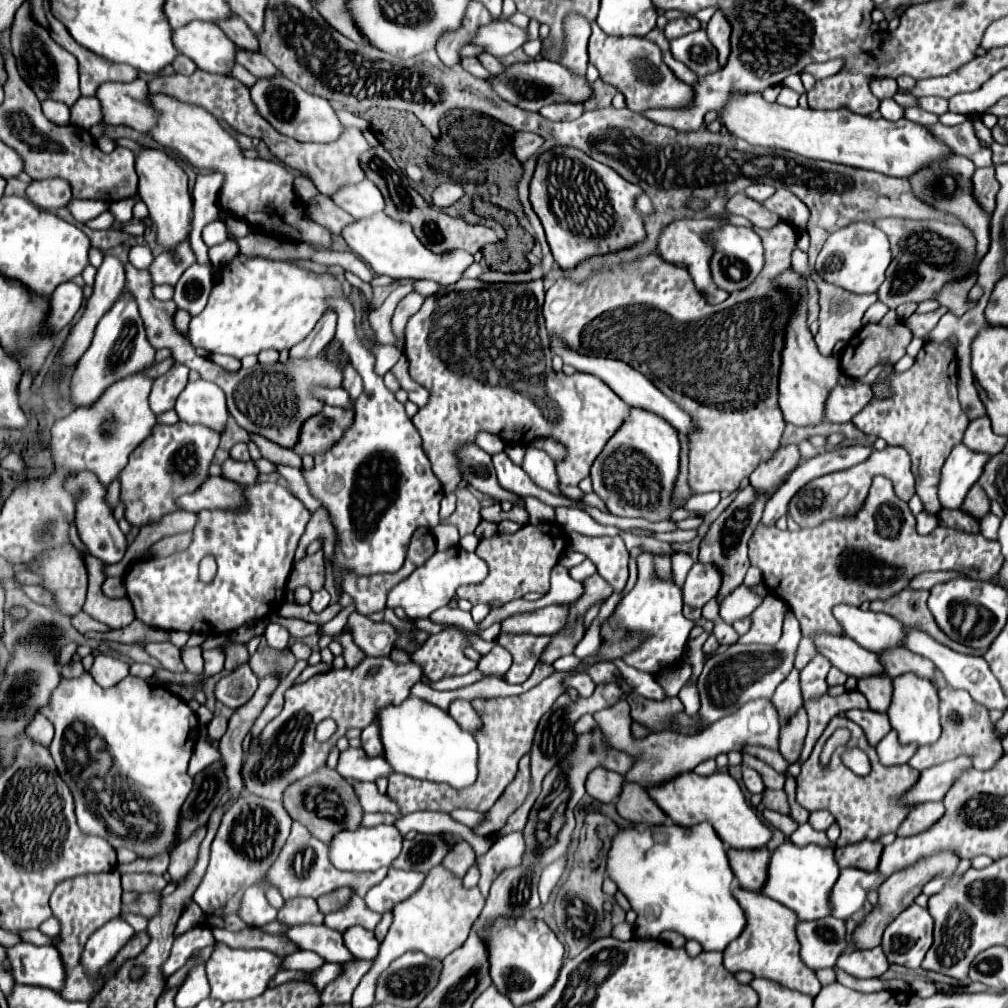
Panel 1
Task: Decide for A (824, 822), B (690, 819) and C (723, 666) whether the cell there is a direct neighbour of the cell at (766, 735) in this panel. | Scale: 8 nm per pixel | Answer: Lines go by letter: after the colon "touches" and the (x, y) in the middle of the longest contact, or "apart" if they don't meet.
A: apart
B: touches (669, 779)
C: touches (737, 709)

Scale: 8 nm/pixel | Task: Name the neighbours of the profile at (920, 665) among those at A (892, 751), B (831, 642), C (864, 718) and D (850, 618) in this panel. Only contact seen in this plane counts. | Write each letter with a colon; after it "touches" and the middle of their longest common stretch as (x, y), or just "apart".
A: apart
B: touches (881, 663)
C: apart
D: touches (890, 648)

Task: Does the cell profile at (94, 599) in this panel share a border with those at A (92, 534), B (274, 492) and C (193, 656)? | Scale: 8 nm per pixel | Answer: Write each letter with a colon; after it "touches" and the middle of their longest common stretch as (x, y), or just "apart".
A: touches (95, 557)
B: touches (132, 607)
C: apart

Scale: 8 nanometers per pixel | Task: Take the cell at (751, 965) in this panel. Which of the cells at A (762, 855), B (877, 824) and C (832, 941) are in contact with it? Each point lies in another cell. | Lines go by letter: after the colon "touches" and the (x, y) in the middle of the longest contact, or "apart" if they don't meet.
A: touches (747, 888)
B: apart
C: touches (799, 949)

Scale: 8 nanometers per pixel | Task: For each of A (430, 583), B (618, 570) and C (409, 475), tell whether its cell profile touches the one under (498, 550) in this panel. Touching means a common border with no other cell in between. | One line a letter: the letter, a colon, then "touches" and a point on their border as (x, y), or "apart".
A: touches (480, 580)
B: touches (565, 541)
C: apart

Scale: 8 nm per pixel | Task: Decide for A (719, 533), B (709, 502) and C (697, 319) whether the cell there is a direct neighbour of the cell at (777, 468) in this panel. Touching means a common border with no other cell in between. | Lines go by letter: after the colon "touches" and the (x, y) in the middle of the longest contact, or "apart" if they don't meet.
A: touches (758, 491)
B: apart
C: touches (764, 460)

